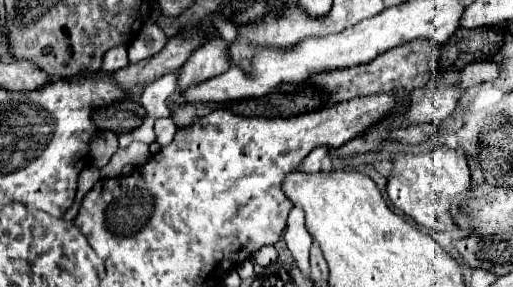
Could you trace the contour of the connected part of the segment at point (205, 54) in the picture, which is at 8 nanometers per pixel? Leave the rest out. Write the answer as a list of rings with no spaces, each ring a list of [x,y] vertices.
[[[213,37],[203,47],[199,47],[177,71],[177,93],[225,73],[229,69],[227,47],[229,45],[221,37]]]

